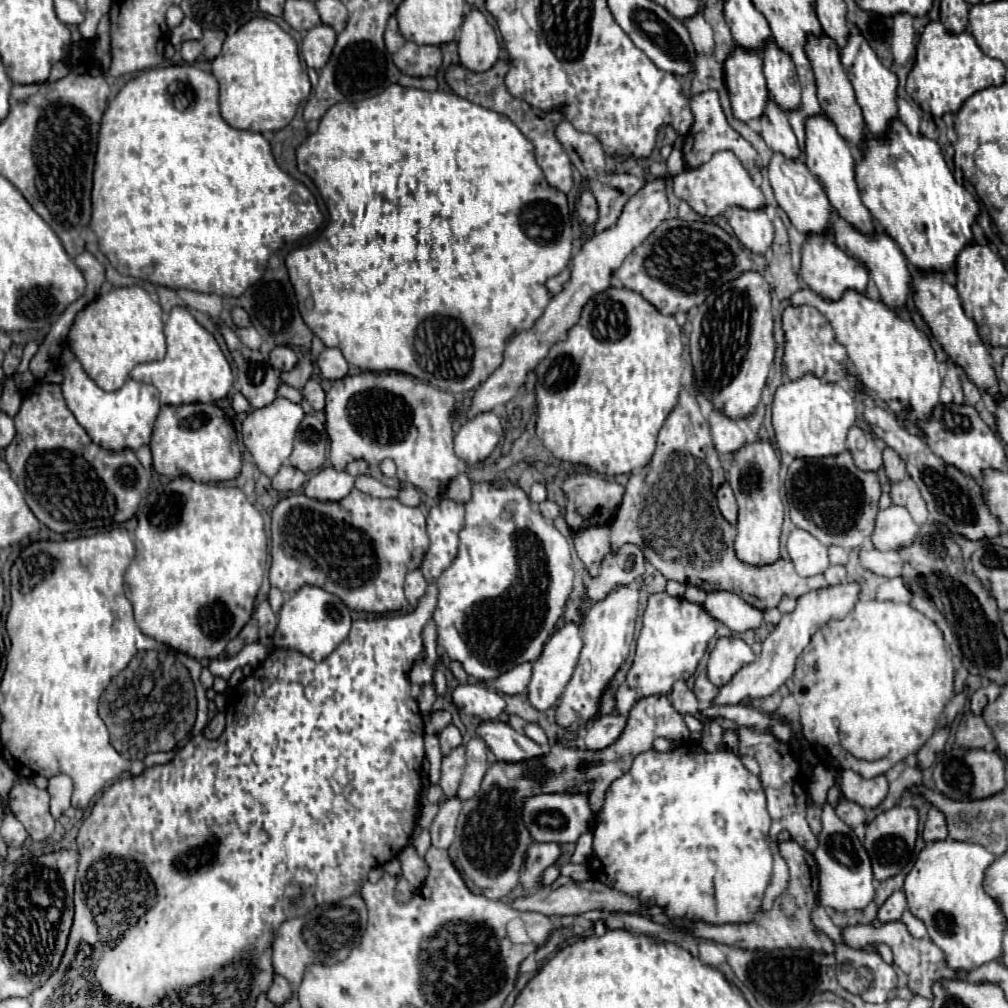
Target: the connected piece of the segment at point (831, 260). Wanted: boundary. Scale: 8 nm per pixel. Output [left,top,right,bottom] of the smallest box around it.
[802,234,868,300]

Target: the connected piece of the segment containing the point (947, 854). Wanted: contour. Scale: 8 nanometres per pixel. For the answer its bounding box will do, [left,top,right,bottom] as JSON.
[904,838,1006,970]

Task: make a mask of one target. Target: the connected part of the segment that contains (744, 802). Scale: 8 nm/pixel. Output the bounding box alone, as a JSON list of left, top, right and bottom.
[588,746,772,924]

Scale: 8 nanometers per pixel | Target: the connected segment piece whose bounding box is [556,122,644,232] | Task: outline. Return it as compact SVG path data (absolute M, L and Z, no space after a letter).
M562 122L556 128L556 136L566 146L566 152L570 154L570 160L572 160L574 168L588 180L588 186L590 186L592 194L596 196L600 218L598 218L594 230L602 232L602 230L610 228L618 220L618 214L622 212L622 206L628 202L628 198L642 188L644 180L636 178L632 174L608 174L606 168L604 168L604 150L602 150L600 140L596 136L588 134L588 132L578 132L570 122Z

